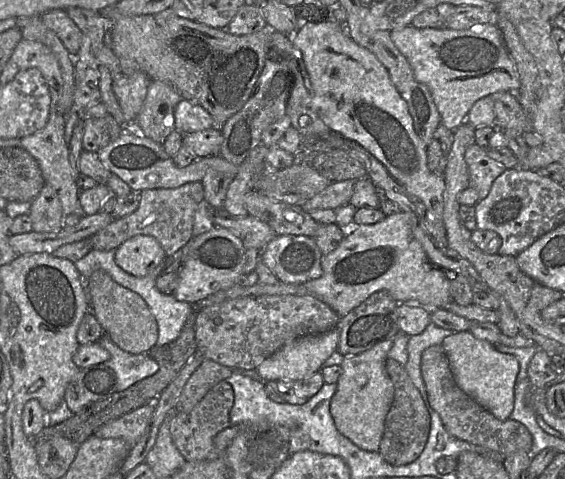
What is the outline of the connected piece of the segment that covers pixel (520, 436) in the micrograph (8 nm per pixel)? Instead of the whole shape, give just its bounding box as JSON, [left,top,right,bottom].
[421,345,532,457]

